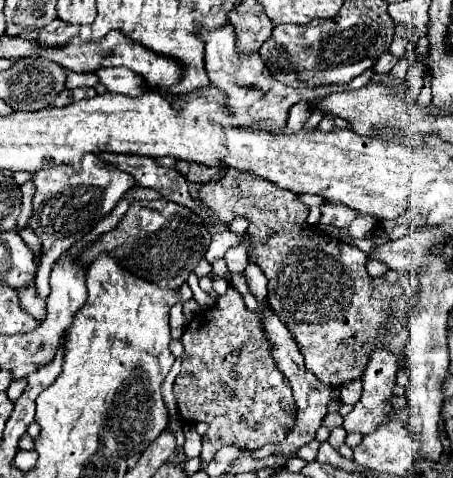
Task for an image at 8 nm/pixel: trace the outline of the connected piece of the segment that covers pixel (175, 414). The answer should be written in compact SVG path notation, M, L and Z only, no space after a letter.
M176 358L167 378L165 378L162 387L161 394L167 410L169 410L169 416L173 420L179 420L179 408L177 408L177 402L175 401L175 396L173 393L173 385L178 372L181 371L181 359Z

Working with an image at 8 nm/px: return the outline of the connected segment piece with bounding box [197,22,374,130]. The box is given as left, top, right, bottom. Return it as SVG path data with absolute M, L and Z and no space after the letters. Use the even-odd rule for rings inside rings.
M227 22L219 30L201 28L201 32L197 32L197 36L205 42L207 76L219 90L225 92L225 96L229 100L229 108L235 114L235 124L239 124L239 126L257 126L257 122L267 122L265 128L269 128L269 130L281 128L287 122L287 110L293 104L297 104L301 100L309 102L317 98L323 98L323 96L327 96L331 92L359 89L366 86L374 75L374 70L371 68L355 77L349 84L315 88L289 88L289 86L281 84L279 80L275 80L275 76L269 72L269 68L265 66L259 52L249 52L249 54L239 52L239 48L237 48L237 30L235 30L235 26L231 22ZM247 86L255 86L255 92L249 92Z

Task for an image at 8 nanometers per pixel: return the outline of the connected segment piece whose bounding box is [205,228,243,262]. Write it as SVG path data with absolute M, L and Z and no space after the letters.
M225 228L223 232L213 234L213 240L211 240L211 244L209 244L209 250L207 250L205 258L207 258L209 262L215 260L215 258L223 258L225 252L227 252L229 248L237 246L241 240L243 240L243 238L241 238L239 234L235 234L235 232L231 232L229 228Z

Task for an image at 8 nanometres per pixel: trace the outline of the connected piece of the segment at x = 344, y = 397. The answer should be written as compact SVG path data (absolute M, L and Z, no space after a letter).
M360 380L347 382L340 387L340 398L343 403L355 405L362 394L362 384Z

